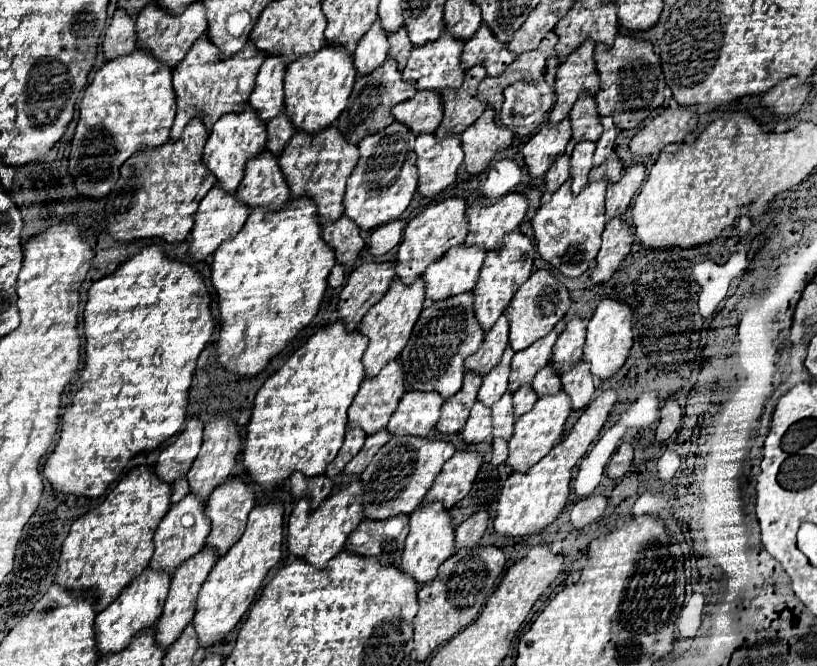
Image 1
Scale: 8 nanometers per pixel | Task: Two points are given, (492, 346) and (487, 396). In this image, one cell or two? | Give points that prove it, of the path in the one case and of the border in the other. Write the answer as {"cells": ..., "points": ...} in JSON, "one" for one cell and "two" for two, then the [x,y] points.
{"cells":"two","points":[[482,378],[484,376],[487,376],[487,373],[490,373],[497,365],[499,365],[499,363],[502,361],[503,353],[508,348]]}

